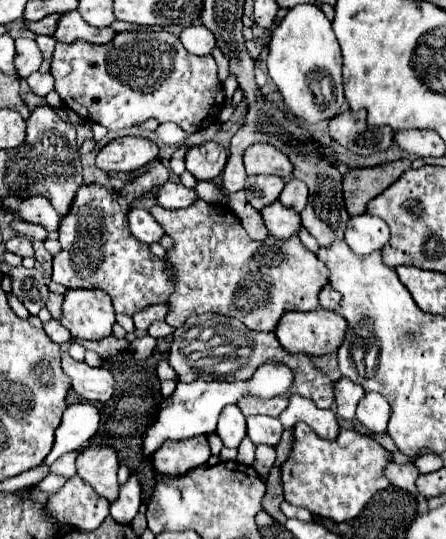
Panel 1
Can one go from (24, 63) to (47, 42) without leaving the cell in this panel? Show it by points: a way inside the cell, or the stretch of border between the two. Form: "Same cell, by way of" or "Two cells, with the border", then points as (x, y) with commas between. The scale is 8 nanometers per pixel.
Two cells, with the border (35, 40), (42, 54), (42, 64), (39, 68), (39, 71)

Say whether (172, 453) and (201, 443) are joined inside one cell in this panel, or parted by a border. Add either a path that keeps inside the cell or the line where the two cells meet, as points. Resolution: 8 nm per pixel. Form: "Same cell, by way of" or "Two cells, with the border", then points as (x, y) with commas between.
Same cell, by way of (189, 457)

